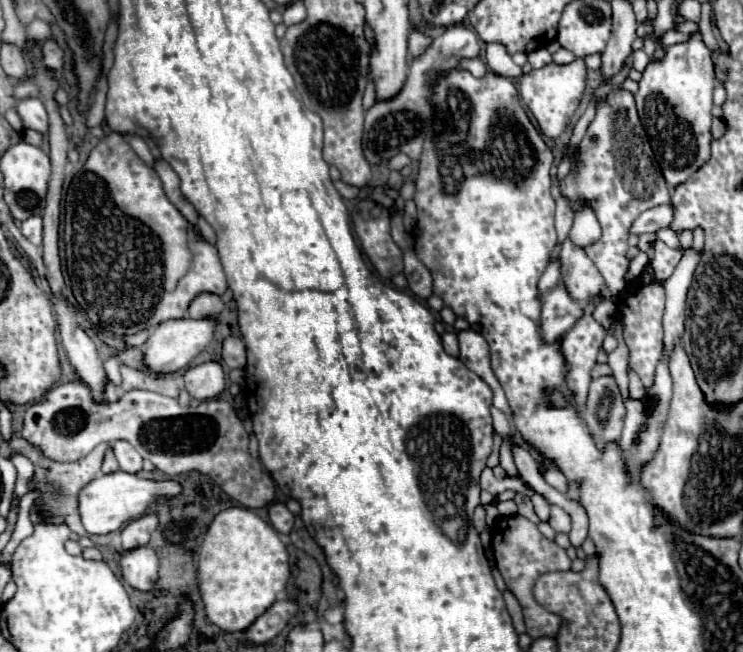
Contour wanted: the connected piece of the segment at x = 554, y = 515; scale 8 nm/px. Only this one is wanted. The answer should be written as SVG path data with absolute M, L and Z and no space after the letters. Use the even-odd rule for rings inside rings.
M551 506L549 524L551 524L551 528L555 532L565 532L567 534L571 530L571 518L569 518L569 514L563 508L559 508L559 506Z

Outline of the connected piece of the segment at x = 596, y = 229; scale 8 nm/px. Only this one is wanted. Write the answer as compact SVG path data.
M583 204L581 210L575 212L575 224L569 232L569 238L583 248L595 244L601 238L601 226L591 204Z

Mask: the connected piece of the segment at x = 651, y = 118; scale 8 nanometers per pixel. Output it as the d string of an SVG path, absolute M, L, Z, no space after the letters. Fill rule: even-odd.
M693 32L689 40L665 46L661 58L651 58L639 80L635 94L637 112L649 136L655 160L671 188L685 182L709 158L711 144L711 96L715 72L711 50L703 42L701 32Z

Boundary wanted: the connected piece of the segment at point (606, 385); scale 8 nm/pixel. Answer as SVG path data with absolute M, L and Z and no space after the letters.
M601 376L591 380L583 418L599 448L607 442L619 440L625 418L625 402L621 398L615 376Z

